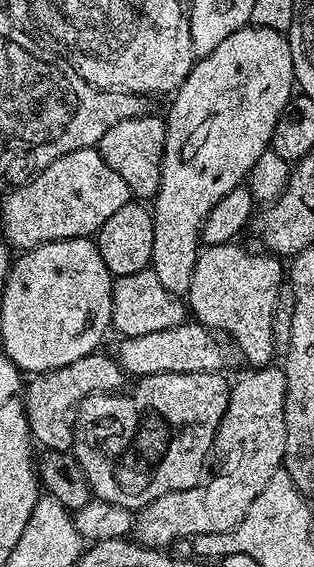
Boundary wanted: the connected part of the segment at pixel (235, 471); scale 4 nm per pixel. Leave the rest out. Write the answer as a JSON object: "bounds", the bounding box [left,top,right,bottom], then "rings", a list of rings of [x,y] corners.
{"bounds":[135,367,287,550],"rings":[[[254,367],[238,384],[232,385],[221,432],[233,433],[225,440],[229,453],[221,464],[221,473],[214,480],[206,479],[182,492],[163,494],[163,498],[155,498],[155,502],[140,509],[135,520],[136,543],[165,550],[176,540],[188,541],[199,534],[230,532],[244,518],[251,502],[259,498],[263,486],[271,482],[271,474],[282,467],[285,459],[287,378],[284,367],[273,367]]]}

